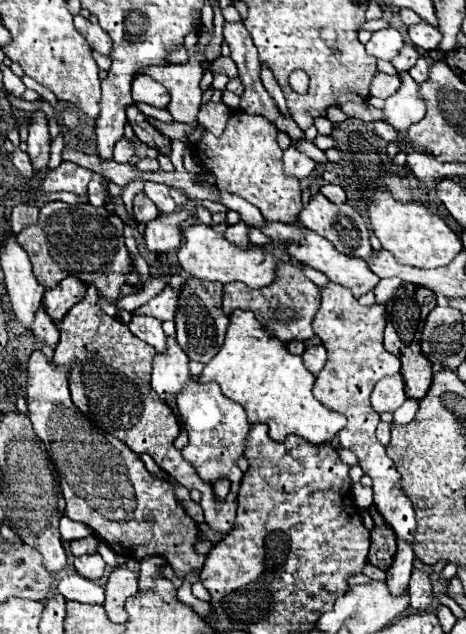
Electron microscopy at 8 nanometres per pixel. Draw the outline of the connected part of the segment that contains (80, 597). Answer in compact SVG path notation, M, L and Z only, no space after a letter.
M80 574L62 576L58 582L58 594L64 596L64 600L78 600L78 602L88 602L88 604L104 602L104 588L82 578Z

